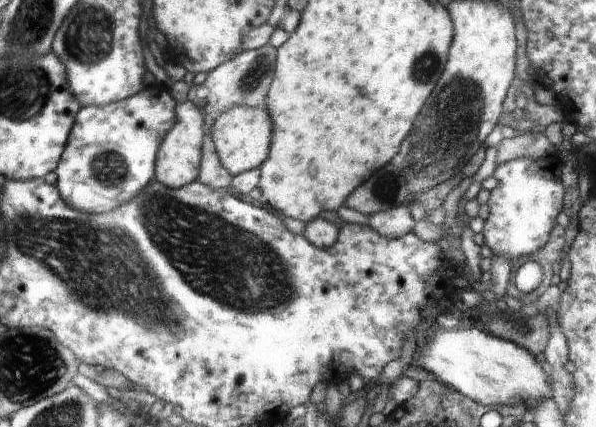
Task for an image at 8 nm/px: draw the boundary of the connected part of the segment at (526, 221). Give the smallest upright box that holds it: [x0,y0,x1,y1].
[482,153,565,260]

